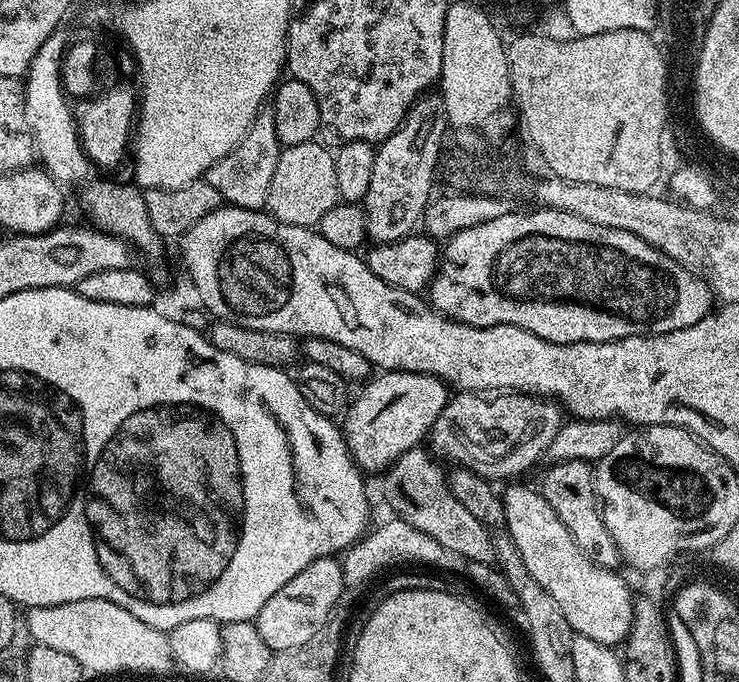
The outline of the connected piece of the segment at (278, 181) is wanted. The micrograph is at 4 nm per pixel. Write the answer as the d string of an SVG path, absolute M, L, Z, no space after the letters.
M320 142L303 144L302 146L290 146L284 148L278 158L278 167L274 169L274 178L270 182L270 194L266 205L267 211L282 224L293 224L310 228L319 225L322 214L330 210L334 205L341 203L340 191L338 190L338 170L336 158L331 147Z

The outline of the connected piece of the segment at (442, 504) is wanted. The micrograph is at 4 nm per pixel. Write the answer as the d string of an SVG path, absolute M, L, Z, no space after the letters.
M417 446L406 450L406 454L399 456L383 473L385 502L396 511L393 513L399 519L440 543L448 554L461 556L464 562L480 560L483 564L495 565L493 535L489 535L486 525L474 518L474 514L470 514L470 510L466 510L458 498L454 498L445 469L439 466L427 447Z

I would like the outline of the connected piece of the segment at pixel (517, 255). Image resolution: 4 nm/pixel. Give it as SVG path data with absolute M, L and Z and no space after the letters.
M537 207L532 211L534 212L517 210L514 213L505 214L502 218L496 218L490 222L483 222L482 225L462 230L446 240L442 248L442 255L436 265L436 274L432 277L432 283L426 289L427 299L437 312L444 313L451 320L466 322L470 326L485 328L495 324L513 324L538 338L546 338L546 342L573 344L574 342L621 340L631 336L657 336L663 332L682 330L686 326L694 326L694 322L698 322L702 317L707 316L713 307L712 289L708 287L706 281L700 279L699 276L690 274L681 264L674 262L674 258L670 258L662 250L650 246L642 238L638 238L626 230L607 228L594 222L586 222L586 218L578 218L574 214L562 210Z

